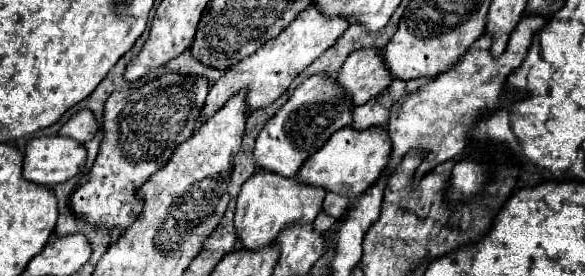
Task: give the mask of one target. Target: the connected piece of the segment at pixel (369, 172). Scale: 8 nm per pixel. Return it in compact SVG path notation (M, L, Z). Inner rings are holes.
M341 128L335 132L321 150L317 150L313 156L309 156L301 170L297 172L297 180L301 184L311 184L317 188L323 188L325 192L343 194L349 200L355 200L361 192L365 192L383 172L391 152L391 140L387 136L385 128L367 128L363 132L357 132L353 128Z

